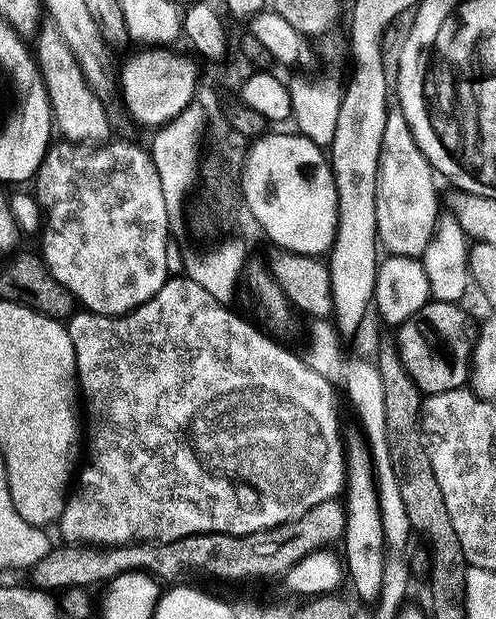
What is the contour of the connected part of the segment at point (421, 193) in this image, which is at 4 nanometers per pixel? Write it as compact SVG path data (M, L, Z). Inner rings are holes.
M388 112L383 130L385 139L381 143L381 167L377 175L379 243L390 256L419 259L434 239L441 218L439 193L435 190L437 174L421 147L417 147L417 139L413 139L413 131L403 112Z

